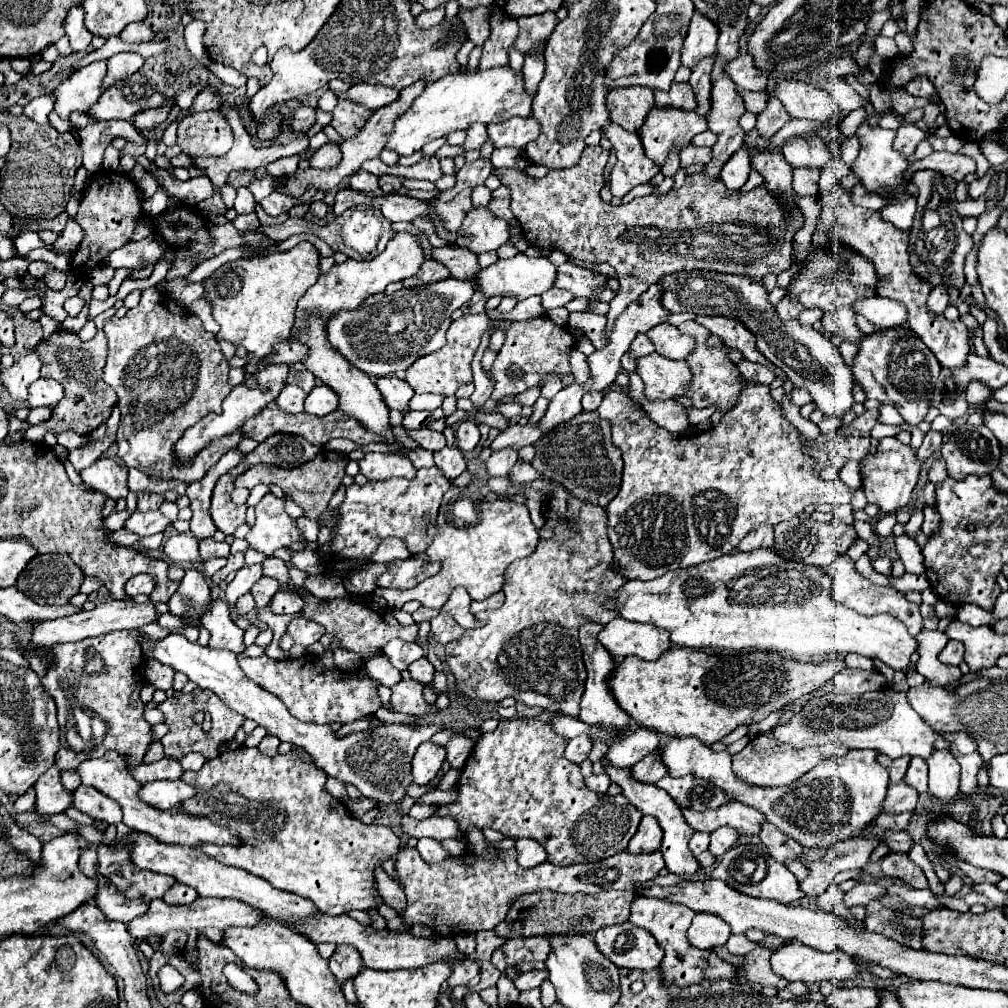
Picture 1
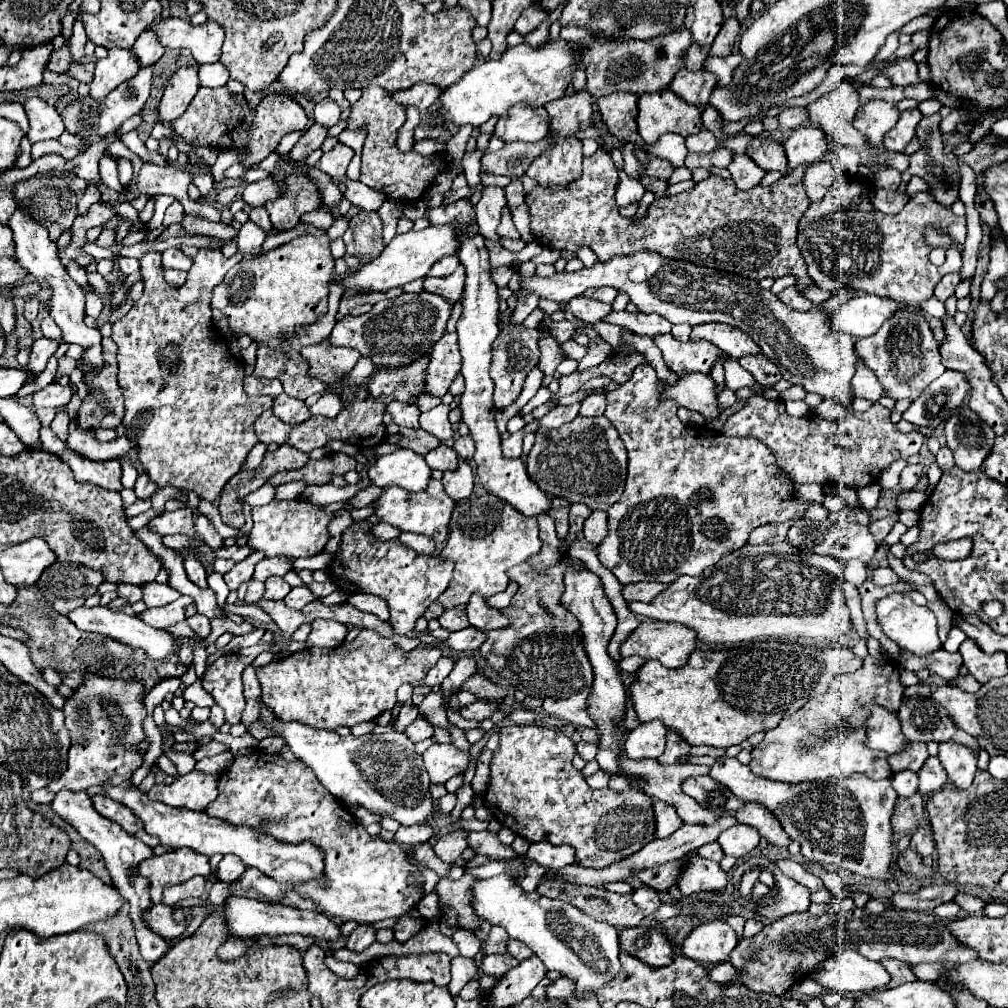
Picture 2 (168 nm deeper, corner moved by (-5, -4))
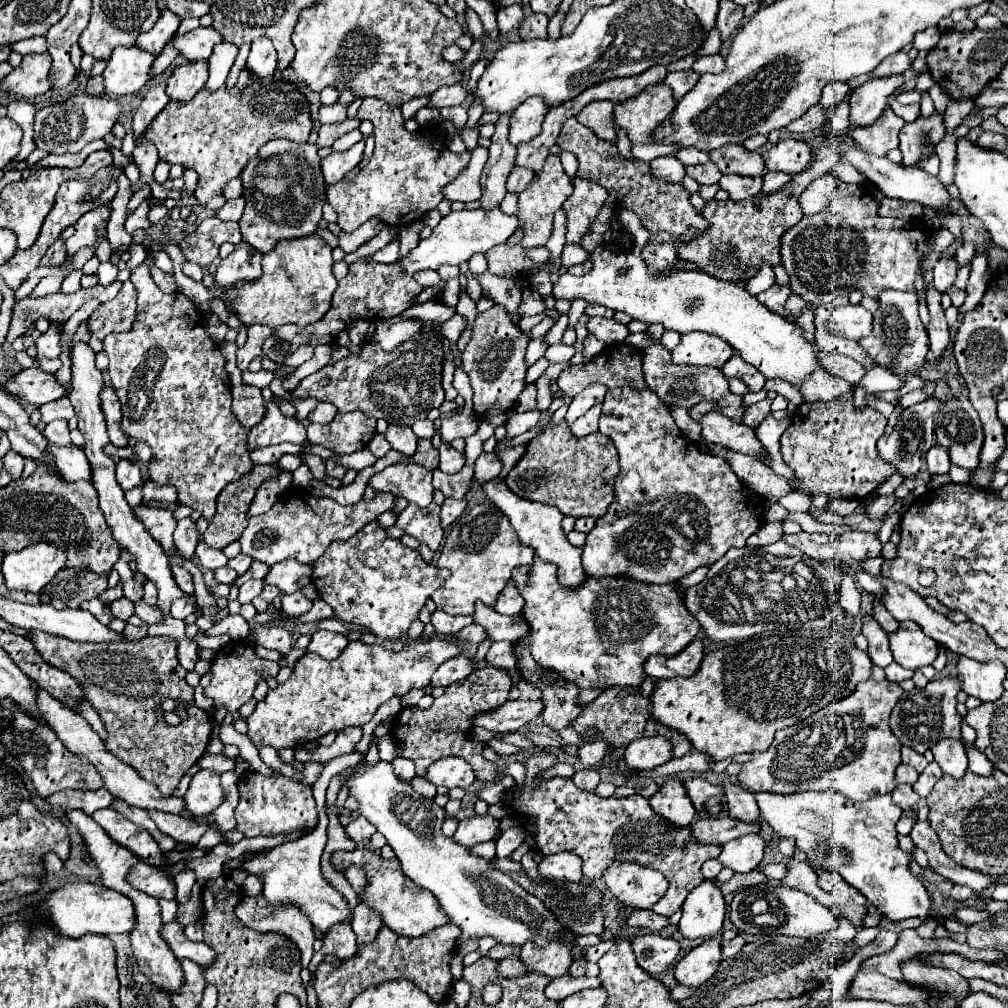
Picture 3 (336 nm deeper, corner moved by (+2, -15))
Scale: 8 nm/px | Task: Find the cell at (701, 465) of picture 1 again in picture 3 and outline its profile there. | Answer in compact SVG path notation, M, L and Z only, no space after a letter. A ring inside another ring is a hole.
M632 387L610 389L604 397L604 403L602 403L602 415L600 415L598 431L608 435L612 439L614 447L618 449L620 473L618 473L616 483L614 483L614 501L612 501L612 505L608 507L606 515L596 521L596 527L588 533L588 539L586 539L586 547L584 547L584 553L582 553L582 565L584 565L586 575L598 577L598 579L600 577L626 577L626 579L634 579L634 581L648 583L648 585L666 585L666 583L672 583L672 581L678 581L678 579L690 575L698 567L714 565L730 547L744 547L746 539L752 533L756 533L758 527L762 527L764 513L766 513L766 501L760 495L756 495L754 491L744 487L744 483L736 477L736 473L732 471L728 461L724 461L722 457L712 455L708 451L700 451L696 441L692 441L688 437L680 437L680 431L678 431L678 427L676 427L676 423L670 415L668 405L660 403L658 395L654 391L648 391L648 387L644 391L636 391Z

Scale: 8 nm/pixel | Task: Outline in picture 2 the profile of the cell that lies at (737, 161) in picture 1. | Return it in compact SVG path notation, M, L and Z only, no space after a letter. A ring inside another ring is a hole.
M739 154L733 156L733 162L727 166L727 170L731 172L731 178L739 190L755 188L765 176L765 172L753 160L749 160L749 156L739 156Z

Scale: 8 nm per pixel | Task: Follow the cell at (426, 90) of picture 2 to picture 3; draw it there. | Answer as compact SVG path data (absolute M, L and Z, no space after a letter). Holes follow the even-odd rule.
M458 83L458 85L450 85L450 87L440 87L436 93L432 93L430 99L430 107L436 109L444 109L444 107L454 107L454 105L462 105L466 99L468 91Z

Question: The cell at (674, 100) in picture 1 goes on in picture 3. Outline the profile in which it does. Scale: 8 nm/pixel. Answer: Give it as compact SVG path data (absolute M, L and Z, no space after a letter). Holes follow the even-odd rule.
M674 71L674 73L668 73L666 79L664 79L664 85L672 89L674 93L674 101L680 101L696 83L698 83L700 75L696 75L696 71Z

